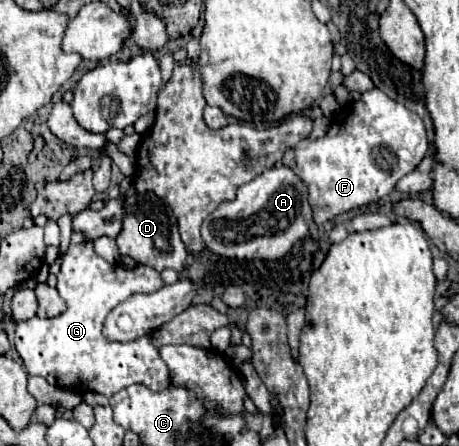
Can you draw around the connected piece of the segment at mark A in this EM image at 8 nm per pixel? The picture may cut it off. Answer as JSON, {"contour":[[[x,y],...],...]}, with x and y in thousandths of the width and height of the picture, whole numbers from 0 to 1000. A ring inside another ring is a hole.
{"contour":[[[625,370],[590,374],[551,406],[521,419],[508,451],[481,455],[438,504],[451,558],[503,581],[599,585],[673,522],[678,504],[673,428],[664,410]]]}

